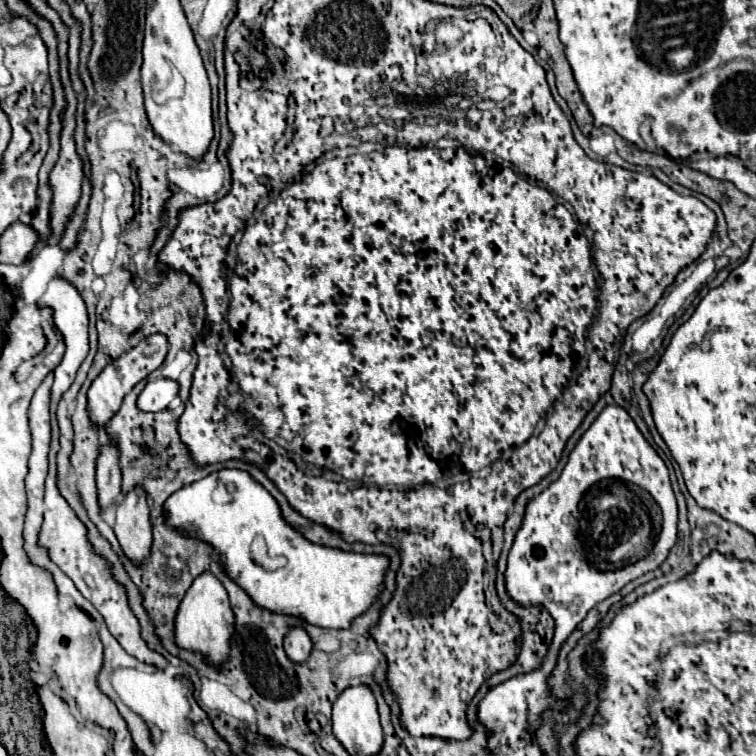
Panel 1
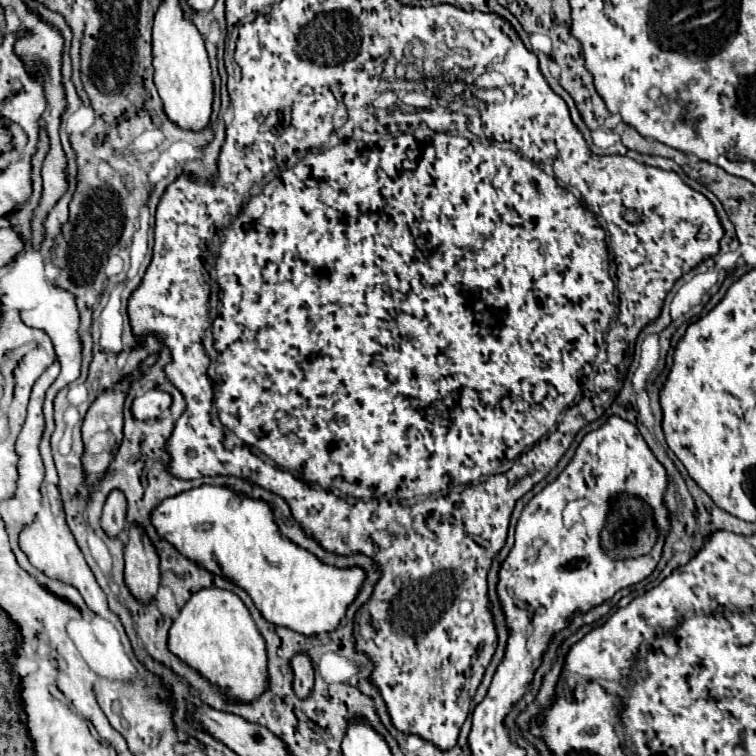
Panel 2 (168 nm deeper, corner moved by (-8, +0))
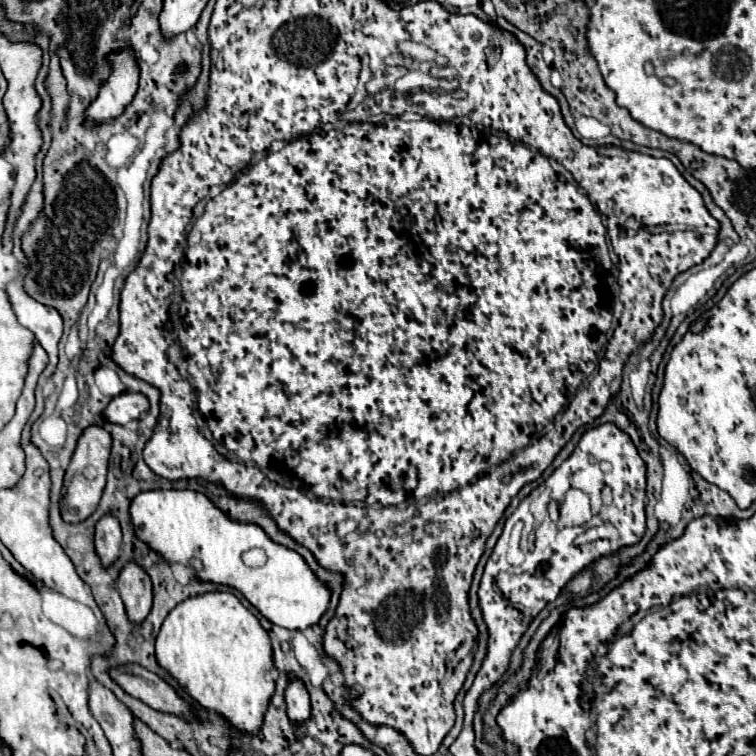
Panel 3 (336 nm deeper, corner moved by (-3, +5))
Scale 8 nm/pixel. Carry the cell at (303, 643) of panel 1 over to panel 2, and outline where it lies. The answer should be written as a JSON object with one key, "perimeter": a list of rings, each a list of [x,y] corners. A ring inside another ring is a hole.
{"perimeter":[[[296,654],[296,658],[292,660],[292,670],[294,670],[294,694],[298,698],[308,698],[314,686],[314,668],[308,656],[304,654]]]}

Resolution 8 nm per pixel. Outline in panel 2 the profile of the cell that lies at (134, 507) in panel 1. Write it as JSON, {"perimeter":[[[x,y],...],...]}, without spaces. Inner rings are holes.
{"perimeter":[[[134,524],[128,526],[128,542],[124,556],[126,556],[124,582],[136,600],[148,604],[158,592],[160,570],[158,554],[140,526]]]}

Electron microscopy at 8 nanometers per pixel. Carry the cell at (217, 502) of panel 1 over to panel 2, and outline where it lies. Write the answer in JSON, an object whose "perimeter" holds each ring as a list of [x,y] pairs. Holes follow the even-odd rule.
{"perimeter":[[[204,484],[166,498],[152,510],[152,524],[180,554],[246,590],[268,622],[304,636],[336,630],[346,606],[350,606],[364,582],[360,568],[326,566],[308,550],[286,540],[278,532],[272,510],[264,500],[240,496],[224,486]],[[204,524],[210,528],[202,530],[200,526]]]}

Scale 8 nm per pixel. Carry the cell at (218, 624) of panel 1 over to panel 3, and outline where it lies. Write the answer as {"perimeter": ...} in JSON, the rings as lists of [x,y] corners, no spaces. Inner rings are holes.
{"perimeter":[[[213,591],[189,597],[181,601],[163,621],[163,627],[157,635],[157,661],[163,669],[175,677],[181,687],[203,707],[213,709],[227,717],[227,721],[247,733],[257,733],[267,711],[269,699],[275,691],[275,683],[267,681],[265,675],[273,667],[271,641],[267,631],[259,625],[257,617],[241,605],[241,601],[229,591]]]}

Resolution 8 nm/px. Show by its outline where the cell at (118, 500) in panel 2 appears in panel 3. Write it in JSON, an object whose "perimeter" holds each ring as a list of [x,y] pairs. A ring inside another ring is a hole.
{"perimeter":[[[103,515],[95,525],[95,549],[103,565],[111,565],[115,557],[119,557],[121,545],[121,527],[115,515]]]}

